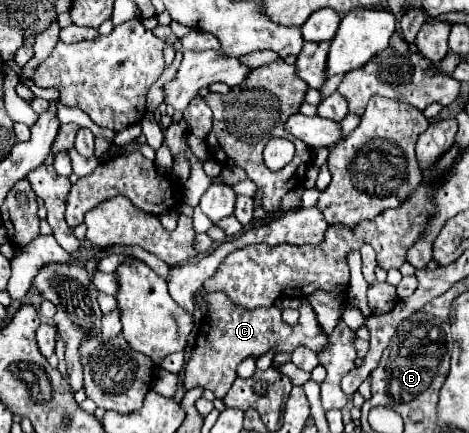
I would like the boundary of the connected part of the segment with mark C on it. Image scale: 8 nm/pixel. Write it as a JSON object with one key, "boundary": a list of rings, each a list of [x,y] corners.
{"boundary":[[[210,293],[206,295],[206,301],[210,307],[200,323],[192,357],[184,369],[184,391],[190,391],[194,387],[210,389],[218,399],[222,399],[236,379],[236,367],[250,355],[260,357],[270,349],[294,351],[298,345],[306,345],[314,353],[320,353],[328,347],[328,335],[322,331],[322,327],[318,327],[318,319],[314,319],[314,309],[310,307],[308,297],[300,301],[300,319],[296,327],[286,325],[276,307],[258,307],[254,311],[238,309],[224,293]]]}

